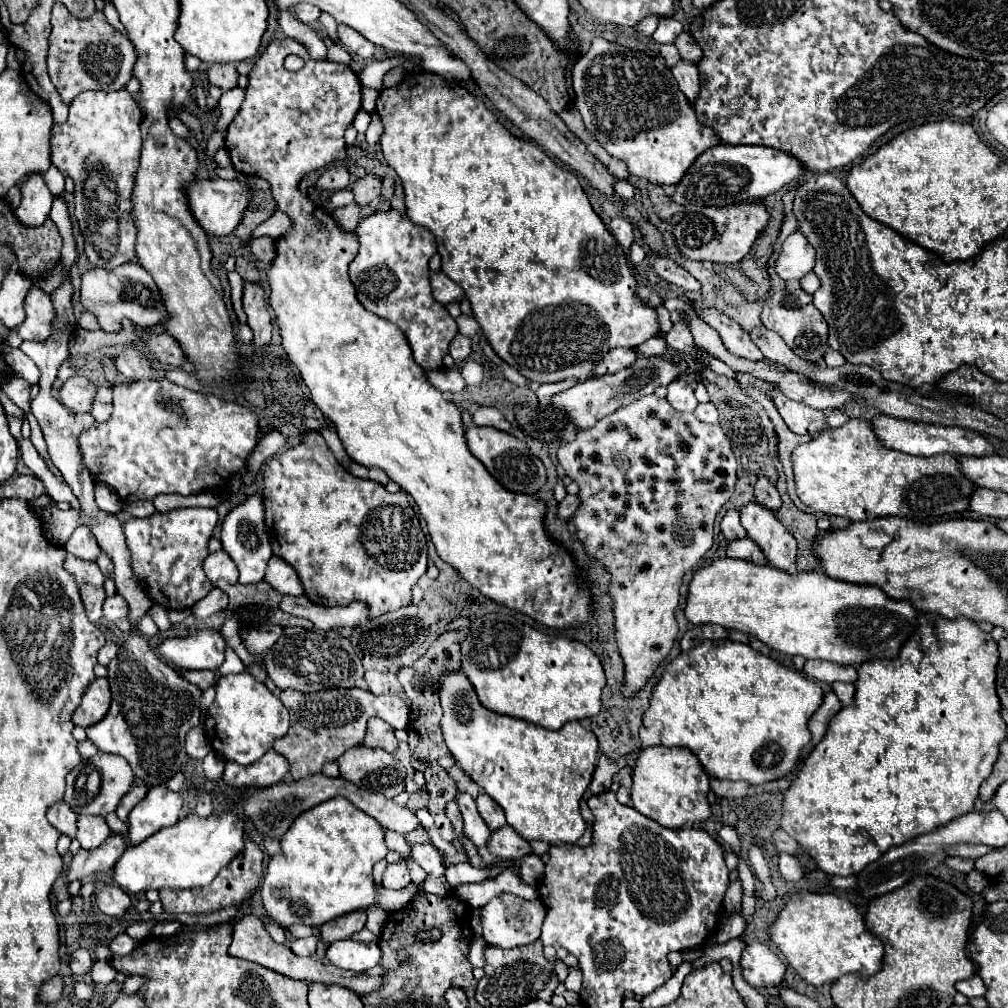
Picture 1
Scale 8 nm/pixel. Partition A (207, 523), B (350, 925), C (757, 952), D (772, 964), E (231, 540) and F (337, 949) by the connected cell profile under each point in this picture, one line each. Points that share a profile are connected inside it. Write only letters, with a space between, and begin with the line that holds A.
A
B
C D
E
F

